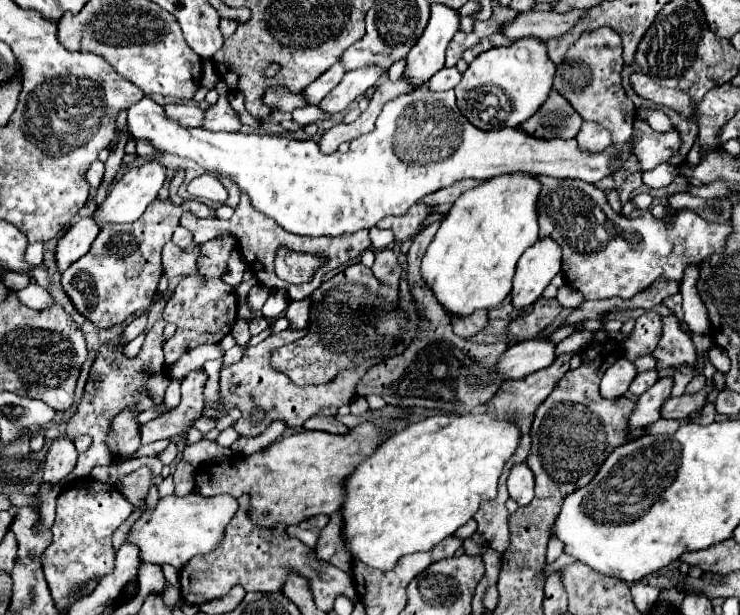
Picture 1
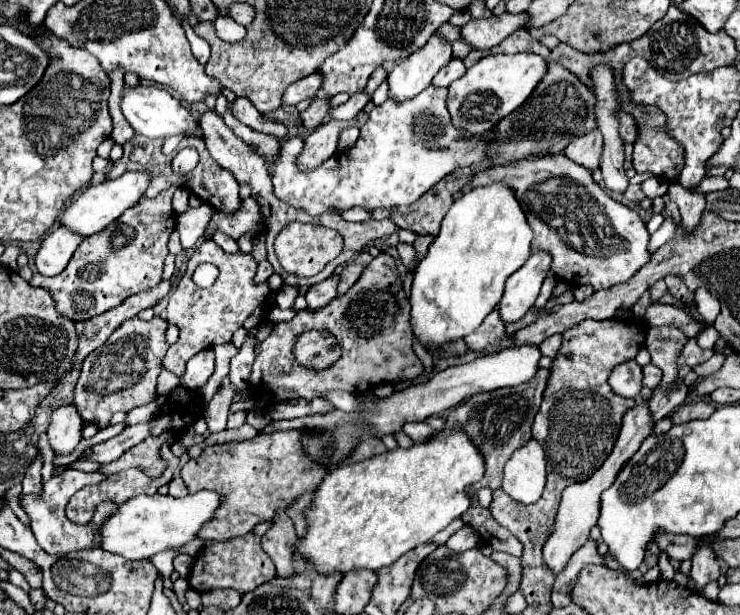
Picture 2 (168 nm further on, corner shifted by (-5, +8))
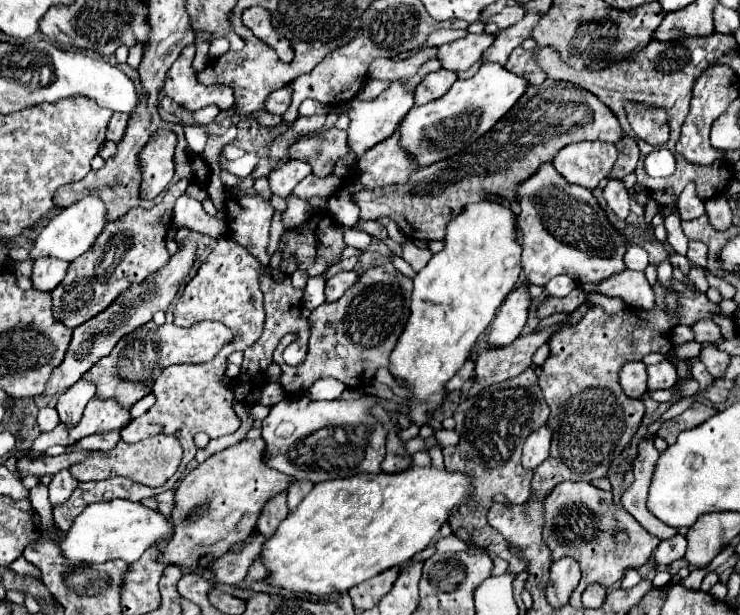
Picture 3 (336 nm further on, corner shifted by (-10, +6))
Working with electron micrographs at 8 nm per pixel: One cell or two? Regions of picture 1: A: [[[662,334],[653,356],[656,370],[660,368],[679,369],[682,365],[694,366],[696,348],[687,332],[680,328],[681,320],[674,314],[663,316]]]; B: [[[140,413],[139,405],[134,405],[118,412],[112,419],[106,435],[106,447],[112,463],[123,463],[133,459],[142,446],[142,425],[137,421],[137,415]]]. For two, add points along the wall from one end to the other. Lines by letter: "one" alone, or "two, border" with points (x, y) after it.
A: one
B: one

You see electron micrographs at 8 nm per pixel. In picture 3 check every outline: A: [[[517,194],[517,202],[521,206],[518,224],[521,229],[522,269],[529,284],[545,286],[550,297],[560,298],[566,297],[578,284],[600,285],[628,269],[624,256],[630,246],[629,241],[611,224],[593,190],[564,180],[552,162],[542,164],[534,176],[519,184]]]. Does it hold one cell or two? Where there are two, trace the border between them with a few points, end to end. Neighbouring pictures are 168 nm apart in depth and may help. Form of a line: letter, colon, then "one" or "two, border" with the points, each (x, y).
A: two, border (577, 284), (566, 274), (561, 274), (551, 278), (543, 285)

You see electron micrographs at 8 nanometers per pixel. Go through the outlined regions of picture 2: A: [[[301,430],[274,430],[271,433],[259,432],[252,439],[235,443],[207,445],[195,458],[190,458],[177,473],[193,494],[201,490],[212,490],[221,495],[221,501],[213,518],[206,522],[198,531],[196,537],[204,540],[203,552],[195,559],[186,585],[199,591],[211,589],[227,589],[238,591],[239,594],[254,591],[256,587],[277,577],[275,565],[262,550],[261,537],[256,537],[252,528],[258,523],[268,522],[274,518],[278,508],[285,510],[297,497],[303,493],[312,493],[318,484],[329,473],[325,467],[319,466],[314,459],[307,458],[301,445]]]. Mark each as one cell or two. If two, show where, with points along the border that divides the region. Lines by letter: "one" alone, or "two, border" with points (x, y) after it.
A: two, border (250, 532), (228, 540), (210, 539), (204, 541)

